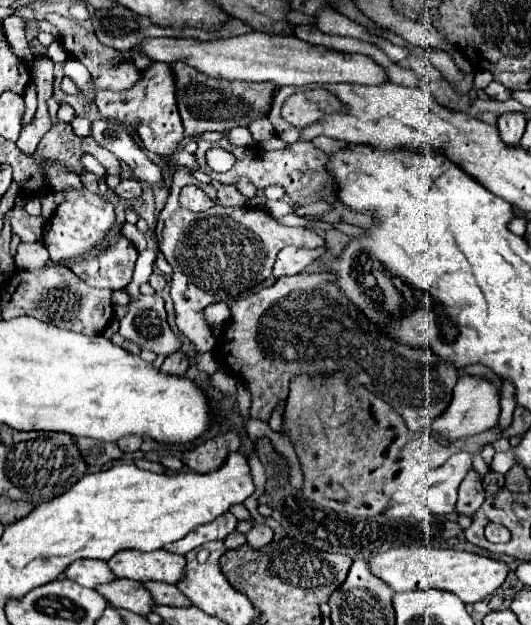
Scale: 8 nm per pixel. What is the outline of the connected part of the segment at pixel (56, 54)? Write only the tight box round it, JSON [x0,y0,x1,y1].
[47,40,69,62]

